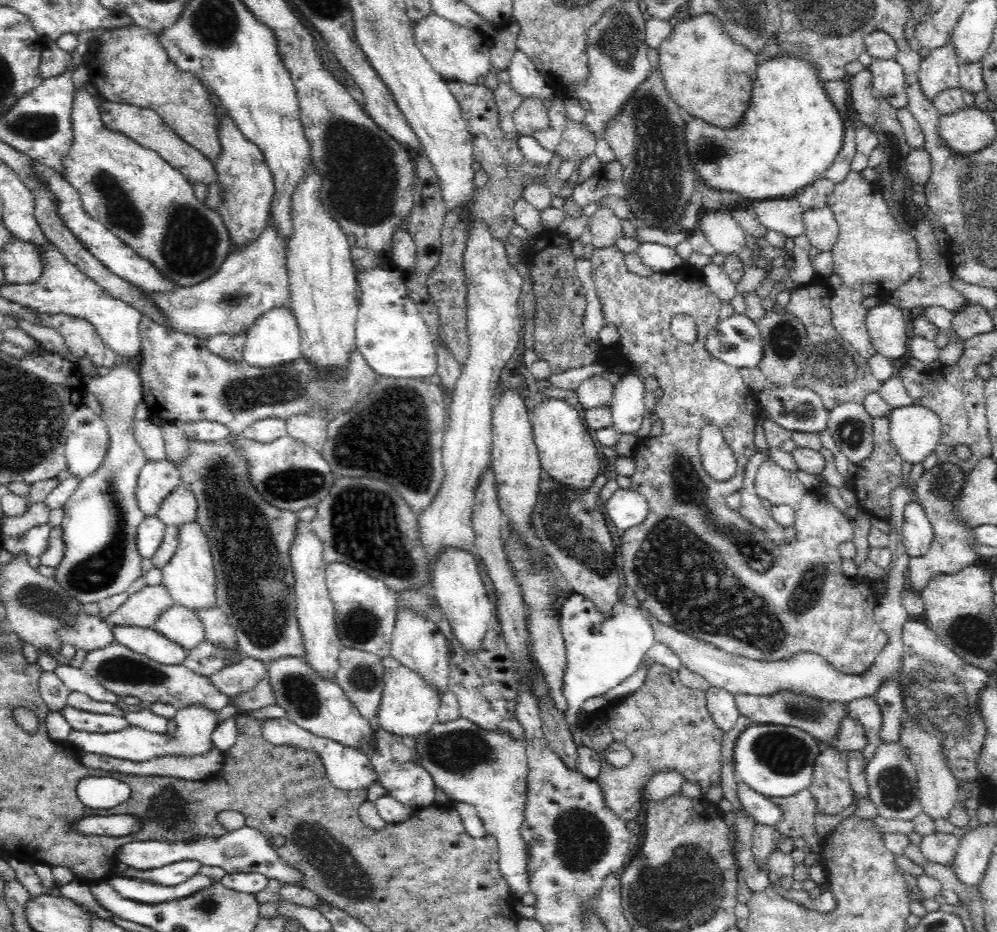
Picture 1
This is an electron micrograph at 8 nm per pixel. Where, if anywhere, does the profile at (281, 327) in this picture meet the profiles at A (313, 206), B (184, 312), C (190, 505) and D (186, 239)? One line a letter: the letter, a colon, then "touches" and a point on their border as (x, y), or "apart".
A: touches (299, 328)
B: touches (264, 313)
C: apart
D: apart

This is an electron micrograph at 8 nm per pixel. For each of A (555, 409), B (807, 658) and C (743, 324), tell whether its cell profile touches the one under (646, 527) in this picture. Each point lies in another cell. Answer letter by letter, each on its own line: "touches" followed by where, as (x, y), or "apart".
A: apart
B: touches (786, 657)
C: touches (713, 355)

